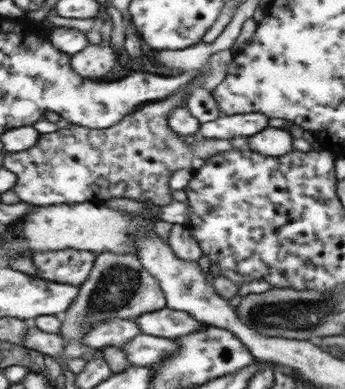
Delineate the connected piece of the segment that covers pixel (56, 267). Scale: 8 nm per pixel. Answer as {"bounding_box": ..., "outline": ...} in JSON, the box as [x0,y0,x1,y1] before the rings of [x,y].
{"bounding_box":[37,249,99,285],"outline":[[[81,249],[37,251],[37,275],[58,283],[84,285],[97,267],[99,255]]]}

